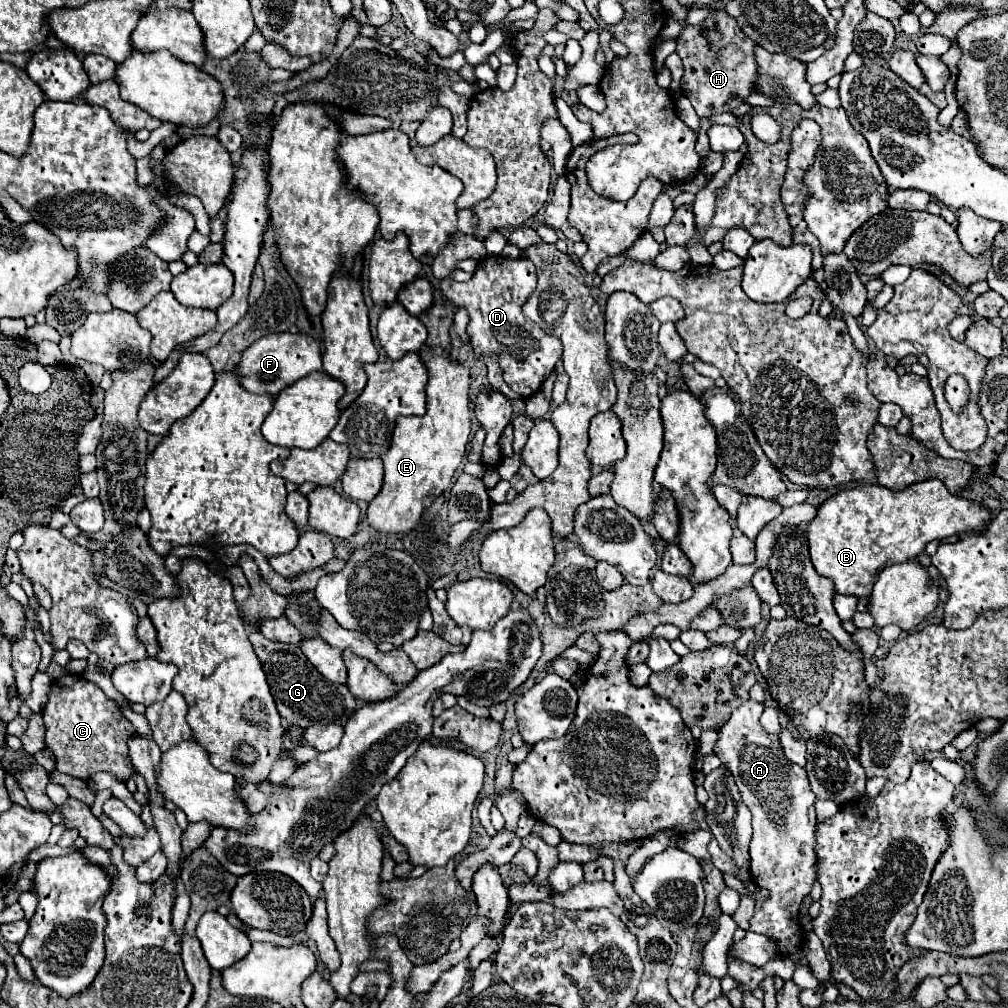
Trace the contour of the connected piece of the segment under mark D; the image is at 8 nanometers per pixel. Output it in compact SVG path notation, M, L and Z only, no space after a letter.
M488 256L478 262L472 280L456 282L452 278L444 278L440 288L450 302L468 310L470 324L466 332L476 356L482 358L484 354L498 354L500 366L504 370L504 382L518 396L528 398L538 392L544 378L562 358L562 344L558 338L548 336L522 314L524 302L536 290L534 264L528 258L508 260L504 256Z

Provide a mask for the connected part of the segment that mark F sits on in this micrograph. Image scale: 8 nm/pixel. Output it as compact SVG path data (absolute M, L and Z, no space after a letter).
M268 334L256 340L242 352L242 358L236 366L236 374L240 378L240 386L252 394L268 394L276 396L280 390L288 388L296 380L308 376L314 370L322 370L322 352L320 342L306 334Z

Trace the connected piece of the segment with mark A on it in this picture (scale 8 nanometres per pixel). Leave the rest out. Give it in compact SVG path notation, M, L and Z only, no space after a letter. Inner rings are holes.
M748 700L736 708L730 720L718 730L714 754L722 760L740 790L742 802L752 812L752 842L750 842L750 874L756 886L768 890L768 900L756 902L750 930L772 938L782 956L794 954L802 942L798 924L798 910L802 900L810 894L816 880L814 828L818 824L814 812L816 796L810 790L806 770L784 758L778 736L768 734L760 726L764 706Z

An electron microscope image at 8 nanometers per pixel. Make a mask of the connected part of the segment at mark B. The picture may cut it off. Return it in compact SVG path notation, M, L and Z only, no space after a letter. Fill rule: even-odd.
M924 480L900 492L892 492L878 484L864 484L858 488L842 490L818 506L818 514L808 528L810 560L822 576L834 580L834 590L838 594L850 594L860 598L870 594L882 568L916 558L932 540L944 540L962 532L984 532L988 524L990 510L986 506L950 494L940 480Z

